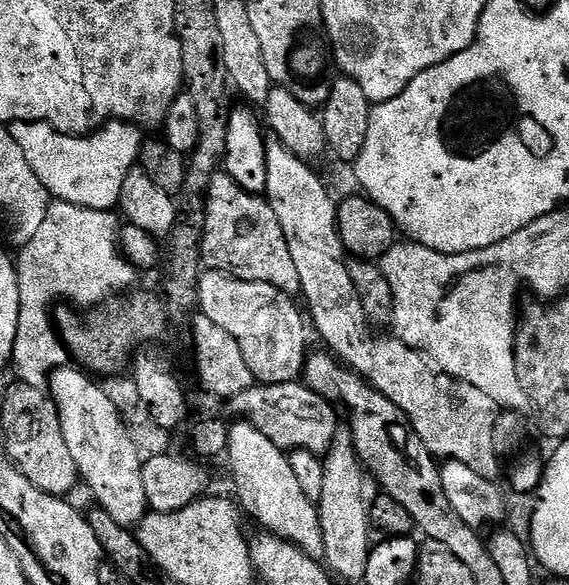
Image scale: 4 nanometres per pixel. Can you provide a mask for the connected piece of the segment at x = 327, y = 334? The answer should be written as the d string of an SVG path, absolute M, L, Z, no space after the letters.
M267 138L265 172L269 172L269 180L265 197L273 212L277 212L277 221L281 224L281 232L285 232L289 252L293 252L293 264L297 267L297 276L301 276L301 298L313 323L314 333L316 330L323 337L323 342L327 345L324 347L344 366L351 367L356 374L366 378L407 417L411 430L421 436L425 448L429 448L429 452L434 454L436 459L460 462L465 464L465 468L473 468L477 476L498 479L501 456L493 448L493 424L497 417L495 402L489 400L489 396L485 396L481 388L473 388L473 384L468 382L459 382L445 371L436 368L423 351L409 348L400 338L394 336L378 338L371 331L374 330L373 323L365 316L363 302L357 296L357 288L353 288L353 280L347 267L349 258L343 249L335 219L336 199L331 199L326 184L311 169L303 159L289 152L289 148L285 148L279 138Z

